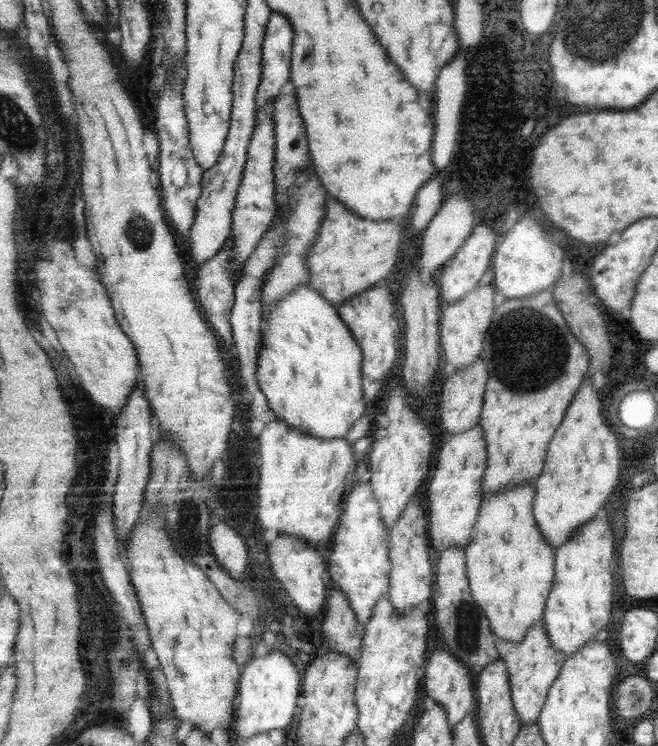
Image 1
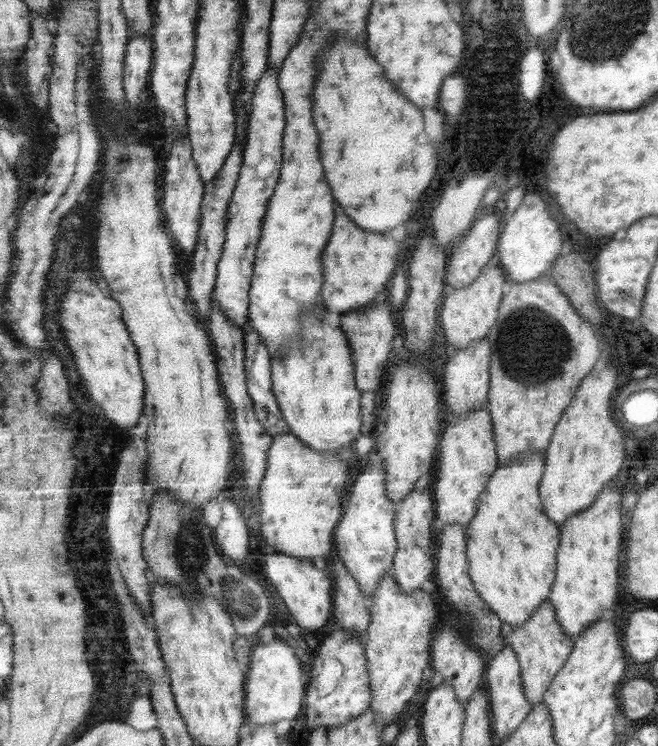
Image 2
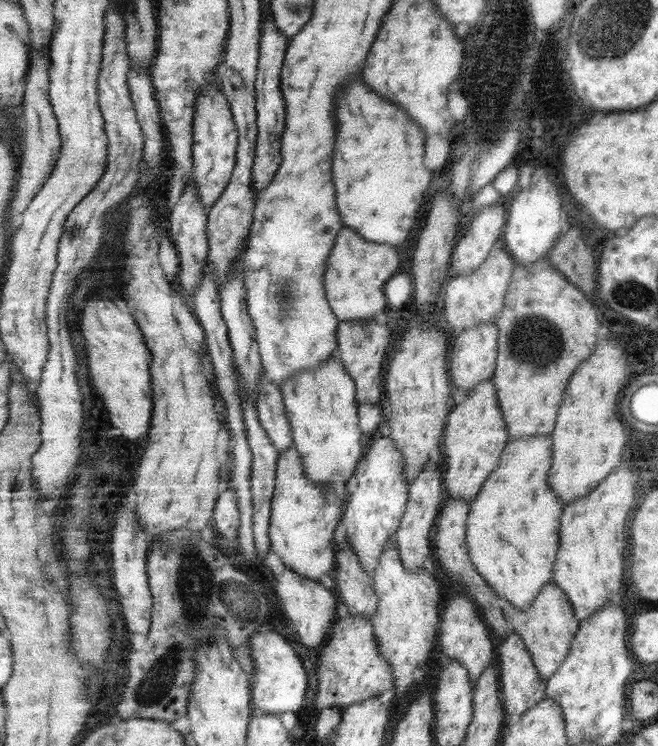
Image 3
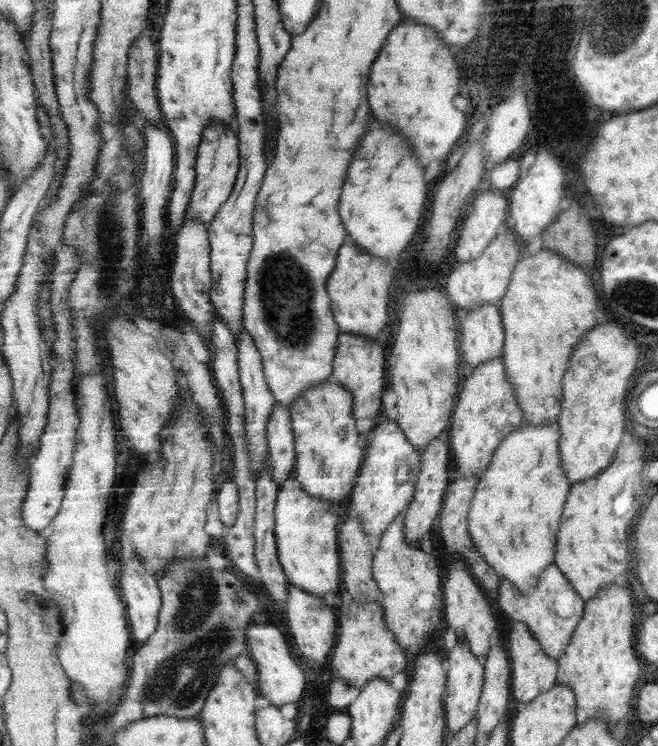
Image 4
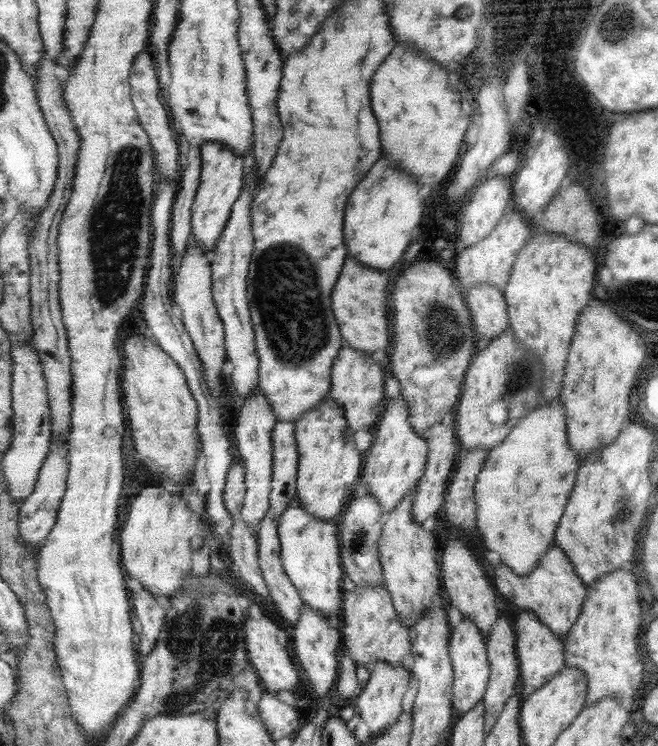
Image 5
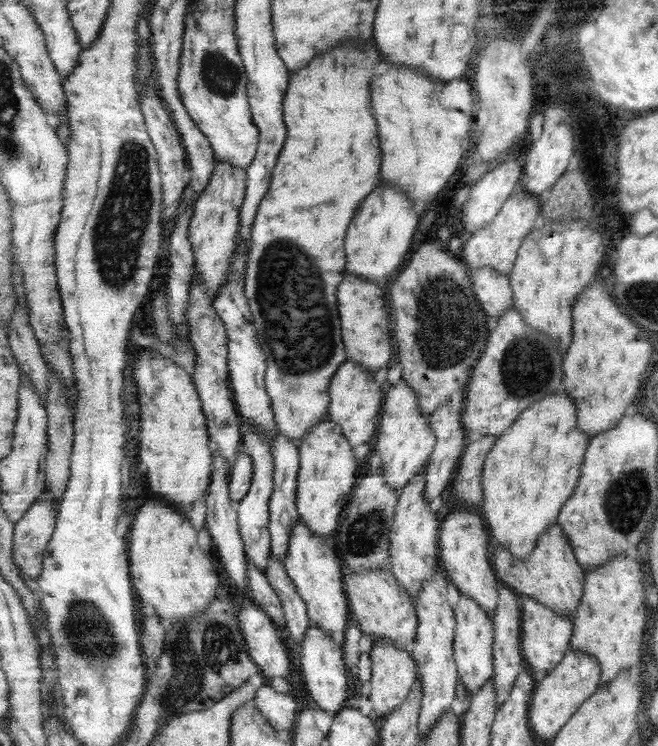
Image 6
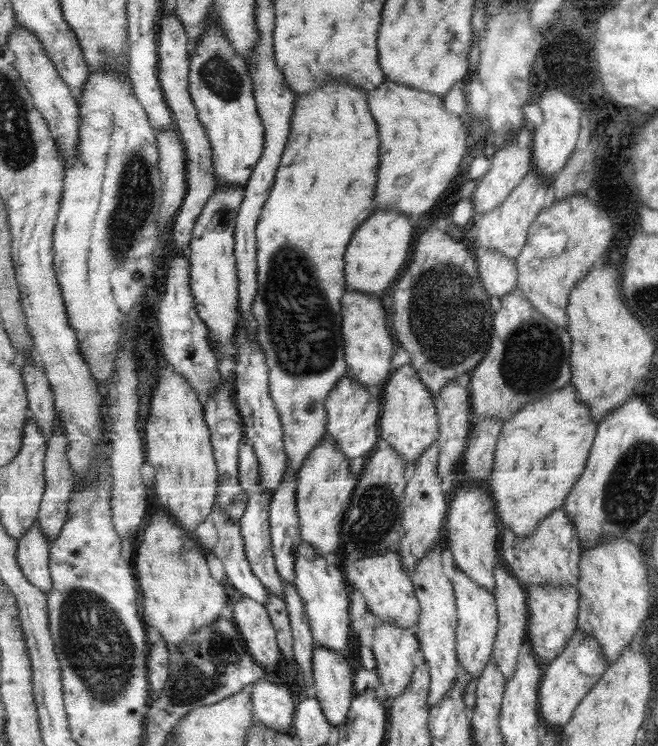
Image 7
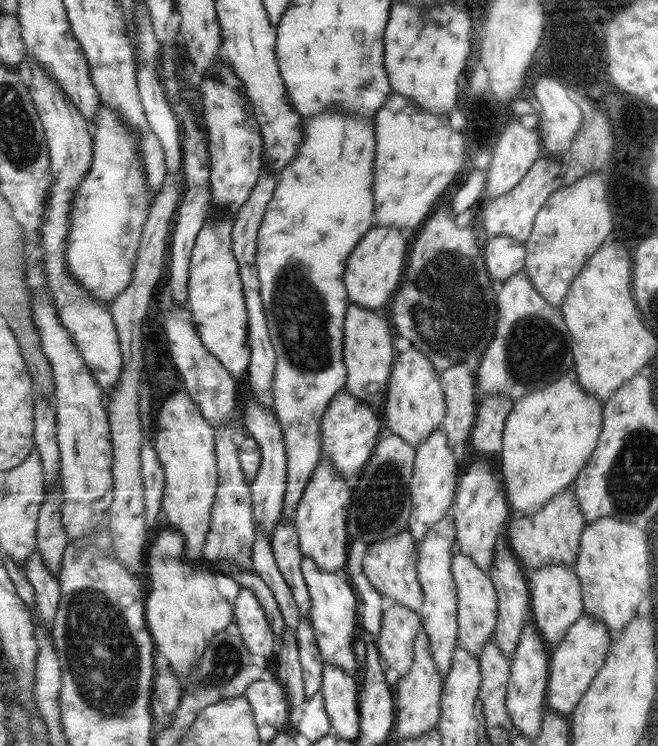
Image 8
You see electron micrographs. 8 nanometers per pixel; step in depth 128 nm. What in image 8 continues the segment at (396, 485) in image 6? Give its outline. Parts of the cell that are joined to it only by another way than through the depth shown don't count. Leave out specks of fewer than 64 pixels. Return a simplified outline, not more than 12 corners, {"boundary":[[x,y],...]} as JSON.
{"boundary":[[412,345],[398,356],[382,407],[416,449],[446,418],[435,365]]}

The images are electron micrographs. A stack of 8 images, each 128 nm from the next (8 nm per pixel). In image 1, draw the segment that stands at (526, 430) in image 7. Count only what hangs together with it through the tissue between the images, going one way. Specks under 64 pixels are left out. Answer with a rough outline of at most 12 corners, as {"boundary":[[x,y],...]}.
{"boundary":[[535,483],[483,496],[466,548],[497,638],[543,620],[557,549]]}

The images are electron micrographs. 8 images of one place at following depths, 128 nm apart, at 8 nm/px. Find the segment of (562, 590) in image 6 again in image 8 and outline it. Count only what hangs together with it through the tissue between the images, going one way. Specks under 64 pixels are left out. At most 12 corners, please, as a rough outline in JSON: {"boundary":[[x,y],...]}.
{"boundary":[[575,486],[507,532],[524,568],[578,562]]}

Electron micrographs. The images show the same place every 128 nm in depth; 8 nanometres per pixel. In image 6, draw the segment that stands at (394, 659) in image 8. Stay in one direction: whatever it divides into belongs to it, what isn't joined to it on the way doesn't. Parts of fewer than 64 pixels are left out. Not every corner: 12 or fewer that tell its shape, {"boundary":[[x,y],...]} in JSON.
{"boundary":[[375,641],[370,699],[380,722],[406,702],[419,670],[411,648]]}

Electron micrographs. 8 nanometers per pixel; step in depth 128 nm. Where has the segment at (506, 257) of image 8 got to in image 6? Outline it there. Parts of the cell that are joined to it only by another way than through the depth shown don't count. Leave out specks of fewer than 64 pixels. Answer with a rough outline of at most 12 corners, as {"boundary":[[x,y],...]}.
{"boundary":[[491,267],[472,274],[475,294],[494,324],[514,308],[508,274]]}

